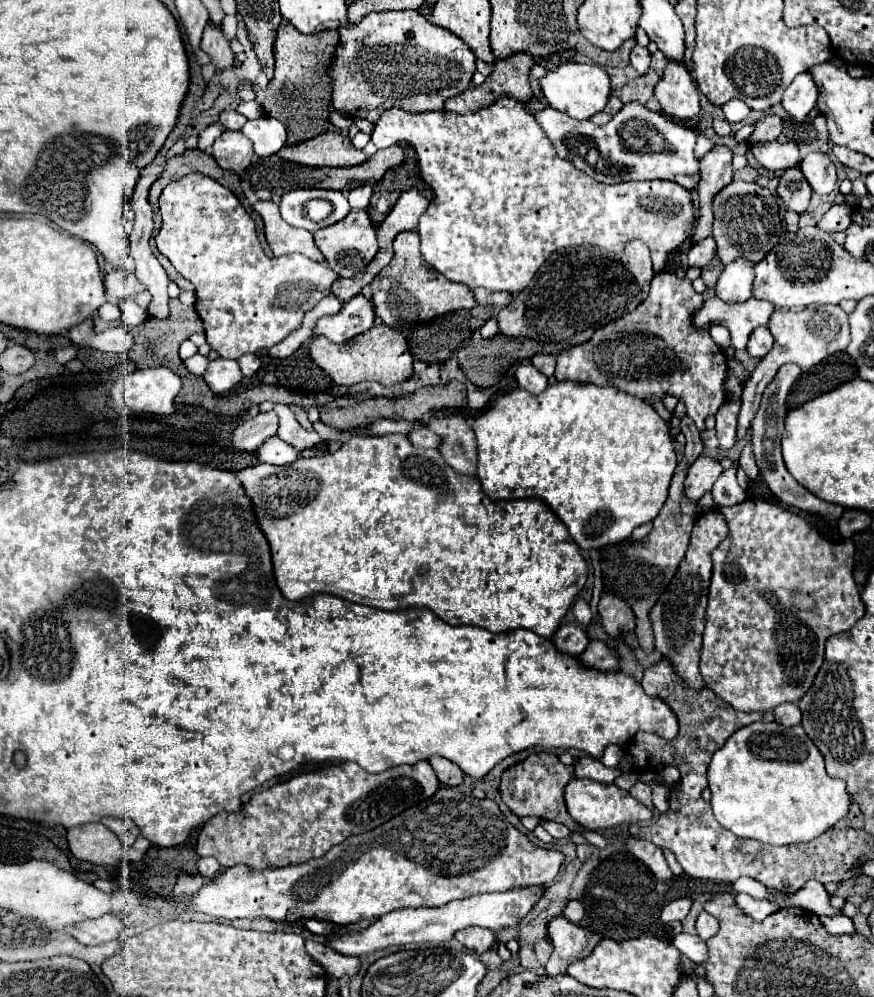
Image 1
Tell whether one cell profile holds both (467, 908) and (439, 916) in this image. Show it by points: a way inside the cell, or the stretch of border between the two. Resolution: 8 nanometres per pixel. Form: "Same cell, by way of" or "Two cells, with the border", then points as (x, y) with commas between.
Same cell, by way of (453, 911)

